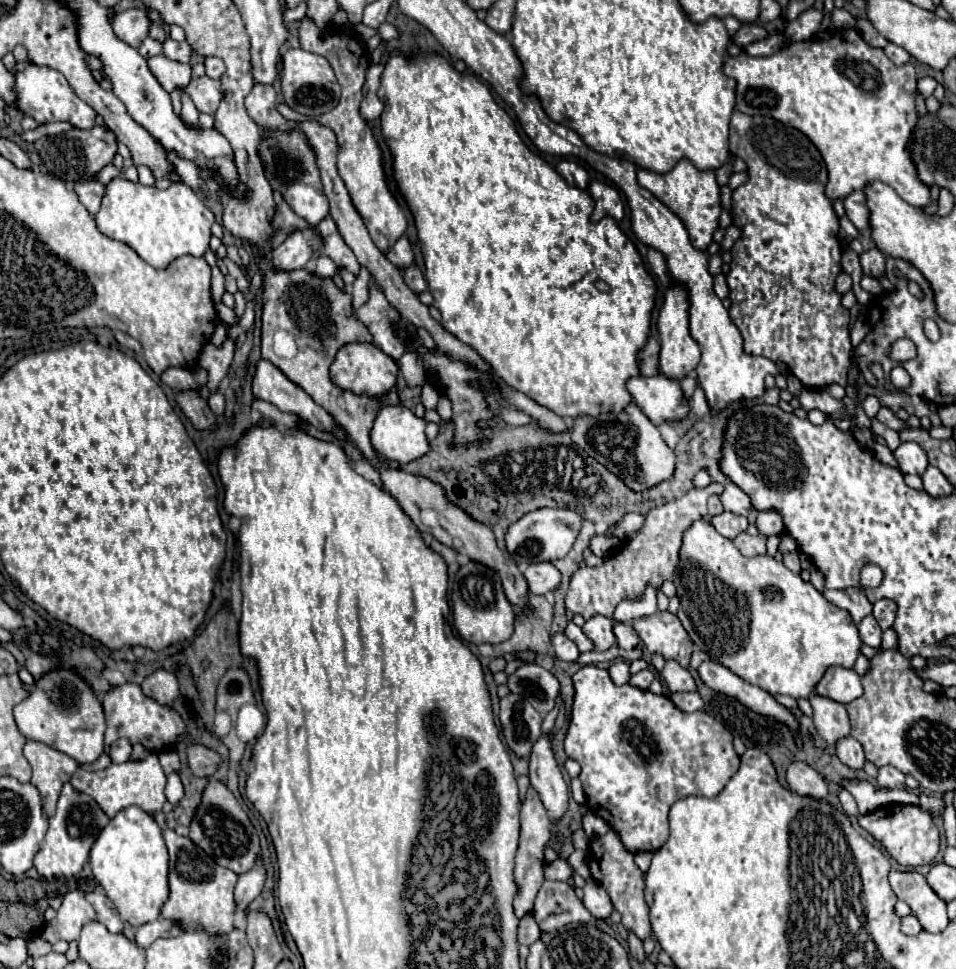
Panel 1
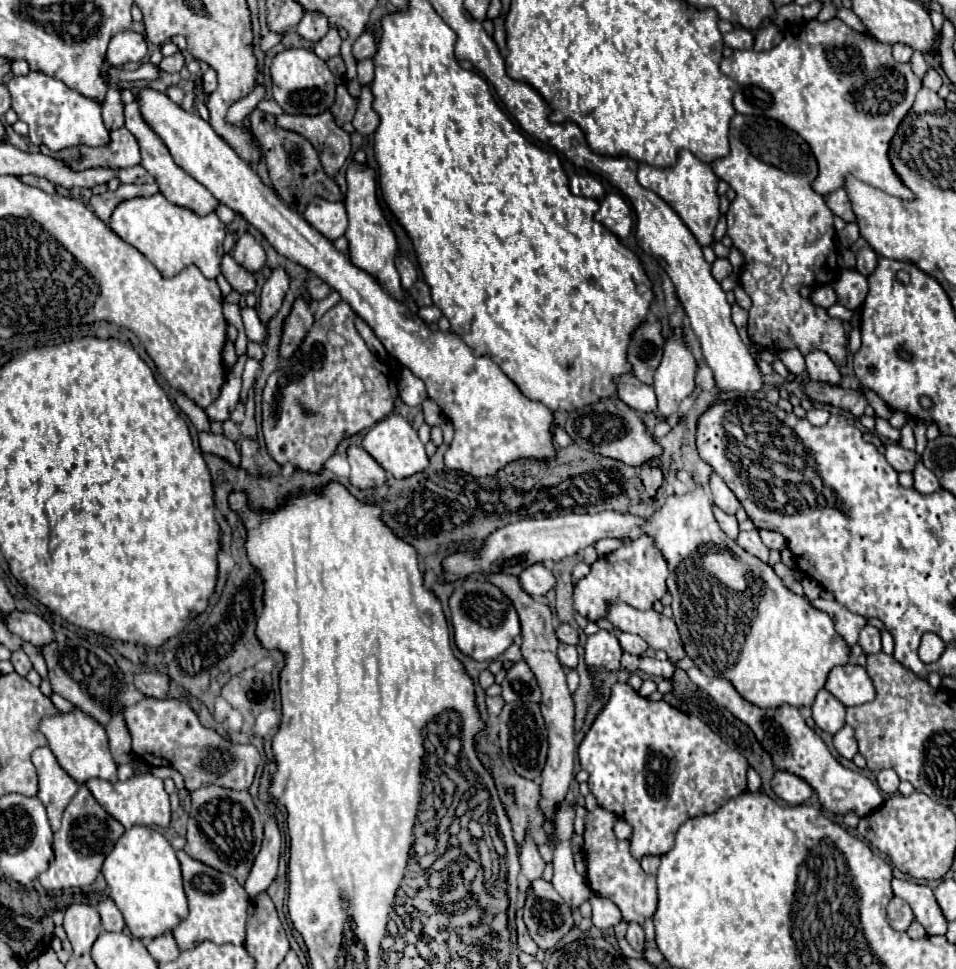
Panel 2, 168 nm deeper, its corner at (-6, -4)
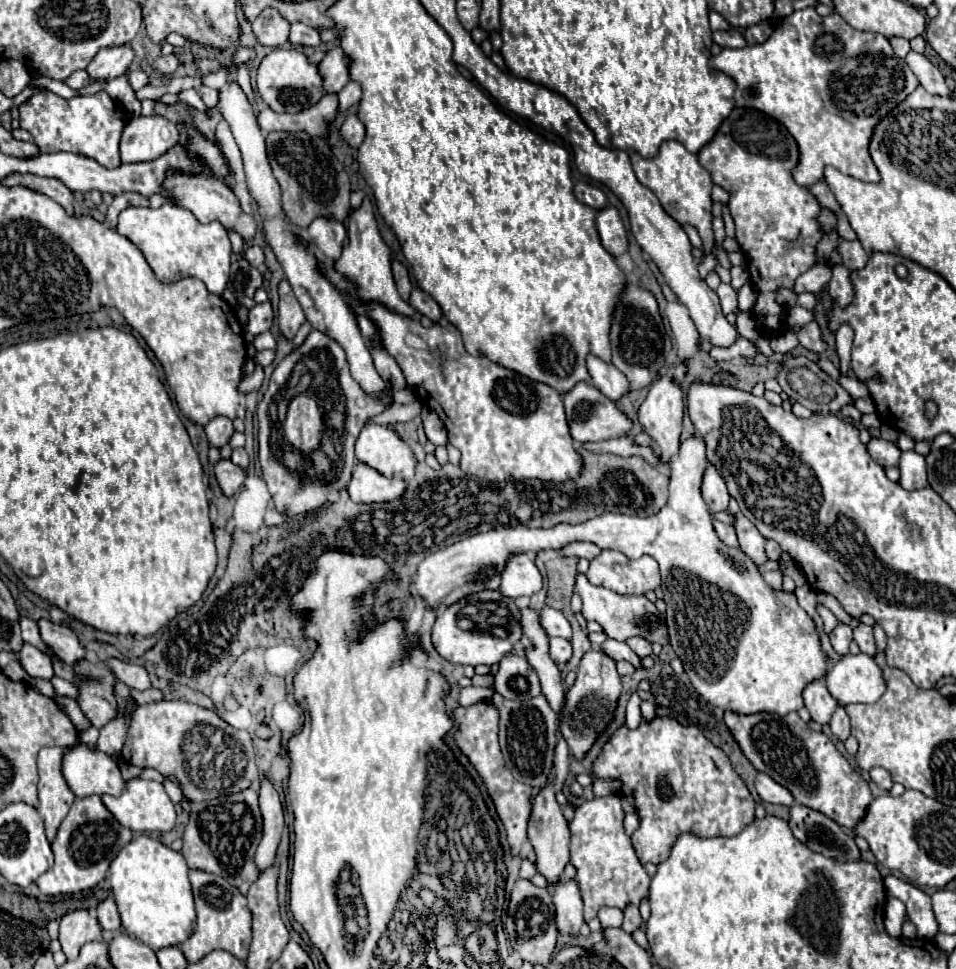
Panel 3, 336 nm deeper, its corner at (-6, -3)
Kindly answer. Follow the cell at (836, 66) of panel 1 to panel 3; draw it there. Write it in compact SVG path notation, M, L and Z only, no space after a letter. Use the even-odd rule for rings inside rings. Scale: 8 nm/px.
M806 7L784 17L764 43L746 45L742 49L722 49L716 57L710 59L710 67L726 73L736 81L736 105L764 111L790 131L800 147L800 159L792 171L792 177L802 187L820 181L826 165L832 165L840 173L860 181L880 181L880 175L868 153L872 131L876 123L888 115L896 103L906 99L918 85L912 69L904 59L894 55L884 35L852 29L838 13L820 17L814 7Z

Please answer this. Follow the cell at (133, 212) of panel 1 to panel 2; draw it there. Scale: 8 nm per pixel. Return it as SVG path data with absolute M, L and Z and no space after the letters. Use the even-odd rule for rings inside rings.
M158 192L148 198L136 196L132 200L120 202L108 220L108 228L138 252L142 252L164 278L176 276L190 264L196 264L206 278L216 278L220 274L226 226L214 212L208 216L198 216L190 208L168 202L166 196Z

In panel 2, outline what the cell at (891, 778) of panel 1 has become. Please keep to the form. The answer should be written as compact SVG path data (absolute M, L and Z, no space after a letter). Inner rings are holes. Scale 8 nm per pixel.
M880 770L876 780L878 780L878 786L880 786L882 792L886 792L886 794L896 794L898 792L900 778L896 776L894 770Z

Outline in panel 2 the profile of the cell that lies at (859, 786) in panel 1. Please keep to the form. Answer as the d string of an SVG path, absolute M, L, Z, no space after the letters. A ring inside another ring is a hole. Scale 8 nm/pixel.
M696 666L688 670L688 676L696 686L704 688L720 706L728 708L736 718L740 718L744 724L748 724L752 728L752 732L756 734L756 738L760 740L760 744L764 746L764 750L768 750L770 756L774 758L774 764L780 770L786 770L786 772L792 772L792 774L804 778L818 794L822 806L828 808L830 812L846 814L846 812L854 810L858 816L868 816L868 812L874 812L876 808L880 808L880 804L884 804L884 796L882 796L880 788L870 778L844 768L830 754L830 750L822 742L822 738L812 728L806 726L798 708L792 708L788 704L782 704L780 708L774 708L774 710L756 708L754 704L748 704L740 696L740 692L736 692L736 688L732 688L732 684L728 684L728 680L724 680L724 678L712 680L710 676L704 676L704 672L700 672L700 668L696 668Z

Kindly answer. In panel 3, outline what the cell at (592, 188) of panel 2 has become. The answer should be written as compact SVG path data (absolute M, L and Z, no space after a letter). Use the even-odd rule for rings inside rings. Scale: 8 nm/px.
M584 181L576 183L574 195L576 195L576 199L578 199L580 203L584 203L584 205L596 209L596 211L600 211L600 209L606 207L606 197L604 197L604 193L602 193L598 187L590 185L590 183L584 183Z

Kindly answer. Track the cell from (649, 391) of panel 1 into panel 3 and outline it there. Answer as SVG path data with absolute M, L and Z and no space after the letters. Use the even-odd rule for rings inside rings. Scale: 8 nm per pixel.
M588 353L586 357L586 367L590 373L590 381L592 385L604 393L608 399L618 401L622 395L626 395L630 391L628 387L628 379L624 377L622 371L618 371L614 365L604 363L602 359L598 359L596 355Z

